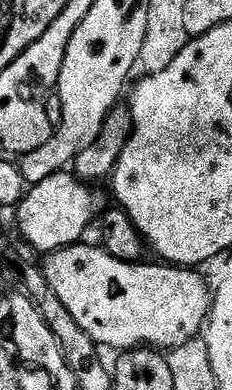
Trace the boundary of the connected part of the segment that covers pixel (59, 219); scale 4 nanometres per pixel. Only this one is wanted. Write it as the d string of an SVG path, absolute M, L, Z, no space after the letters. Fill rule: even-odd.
M71 172L52 174L45 181L33 184L16 208L18 229L27 243L41 255L49 255L64 247L79 244L84 231L97 220L102 206L89 184Z

